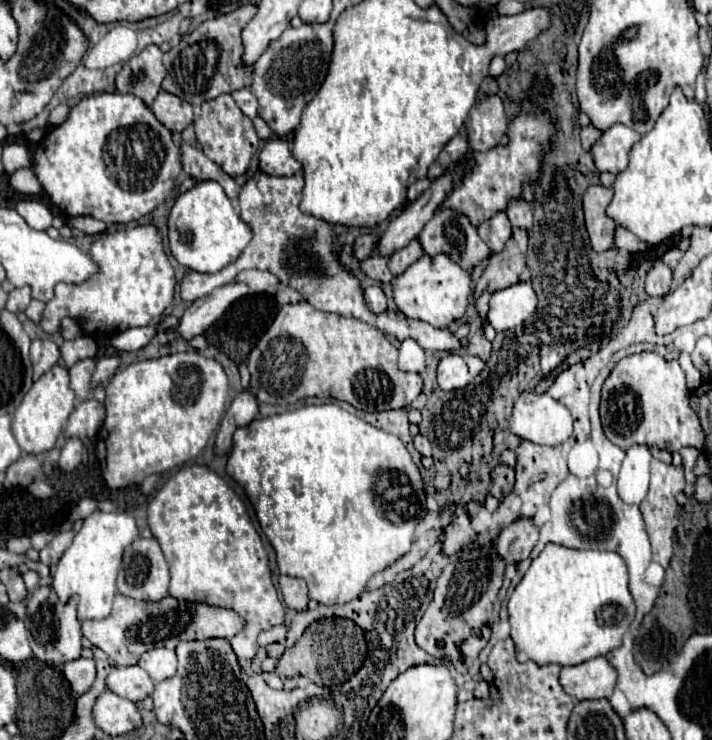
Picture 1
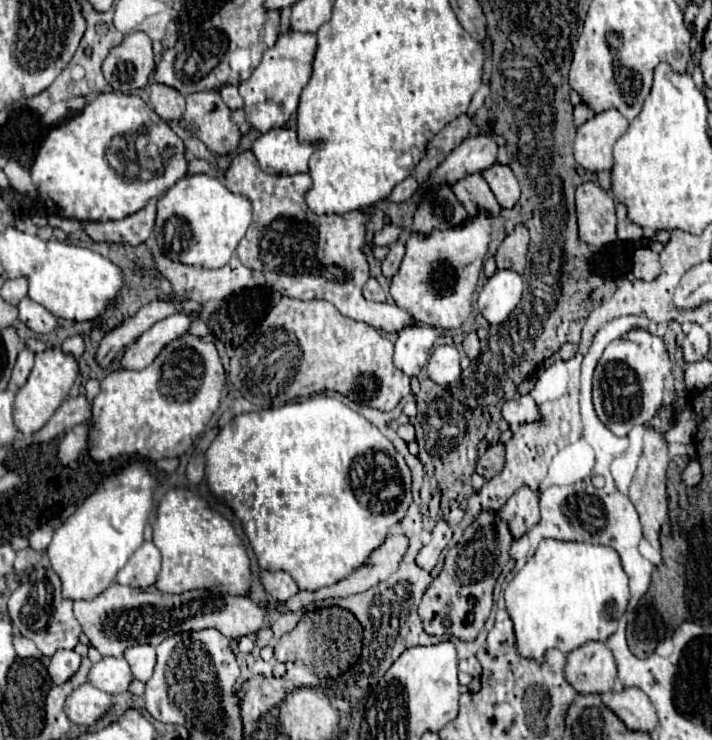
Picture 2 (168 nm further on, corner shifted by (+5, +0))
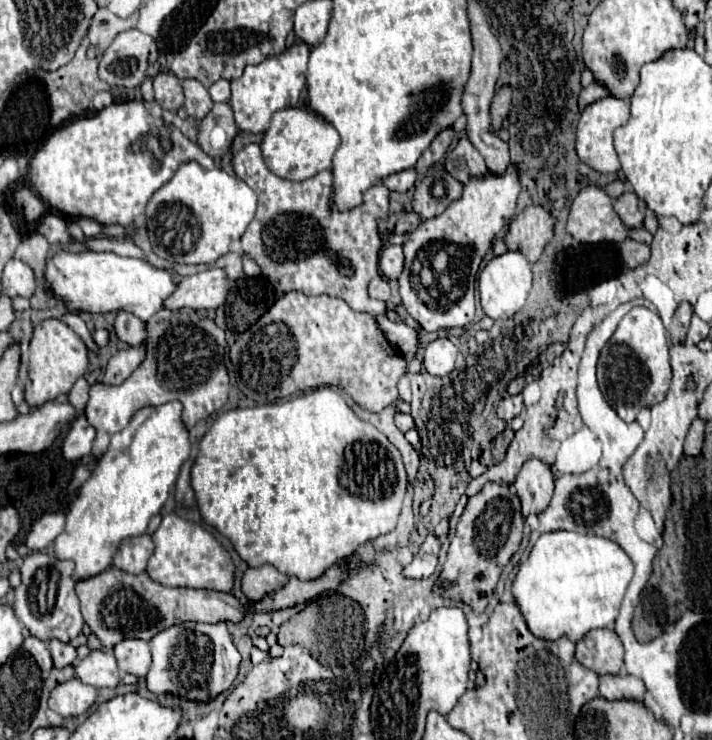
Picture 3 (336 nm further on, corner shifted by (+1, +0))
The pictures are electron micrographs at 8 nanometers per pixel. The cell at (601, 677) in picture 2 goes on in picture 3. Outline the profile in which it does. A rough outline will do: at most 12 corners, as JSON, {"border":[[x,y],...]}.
{"border":[[592,629],[576,643],[578,663],[618,673],[624,659],[612,629]]}

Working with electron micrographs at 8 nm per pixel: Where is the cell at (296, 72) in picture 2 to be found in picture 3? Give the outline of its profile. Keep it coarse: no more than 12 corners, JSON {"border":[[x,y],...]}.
{"border":[[292,45],[230,81],[236,127],[264,133],[298,105],[310,47]]}

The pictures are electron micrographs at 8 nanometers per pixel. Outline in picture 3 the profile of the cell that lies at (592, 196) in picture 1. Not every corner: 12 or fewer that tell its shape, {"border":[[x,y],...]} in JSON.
{"border":[[596,185],[576,195],[566,229],[580,243],[620,243],[626,225]]}

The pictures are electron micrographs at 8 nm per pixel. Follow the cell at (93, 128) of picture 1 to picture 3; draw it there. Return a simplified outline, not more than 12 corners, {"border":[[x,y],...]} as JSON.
{"border":[[140,101],[36,151],[38,195],[130,225],[182,161],[216,161]]}

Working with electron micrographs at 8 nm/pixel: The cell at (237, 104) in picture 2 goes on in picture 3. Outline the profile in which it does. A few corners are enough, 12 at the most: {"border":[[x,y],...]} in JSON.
{"border":[[220,79],[208,87],[212,101],[228,103],[230,83]]}

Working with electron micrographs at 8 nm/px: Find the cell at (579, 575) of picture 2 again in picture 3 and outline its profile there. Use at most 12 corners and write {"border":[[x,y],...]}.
{"border":[[540,535],[512,581],[534,635],[614,627],[634,565],[616,541]]}

